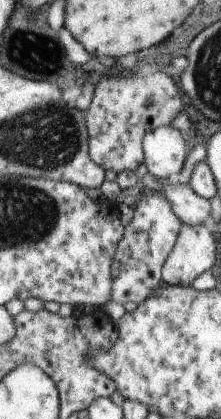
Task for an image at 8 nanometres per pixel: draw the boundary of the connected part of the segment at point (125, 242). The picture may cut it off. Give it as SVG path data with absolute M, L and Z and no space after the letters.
M146 192L136 203L131 221L119 241L118 251L111 261L111 299L109 302L141 305L162 284L161 269L173 251L182 232L182 219L161 193Z

